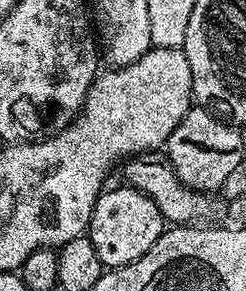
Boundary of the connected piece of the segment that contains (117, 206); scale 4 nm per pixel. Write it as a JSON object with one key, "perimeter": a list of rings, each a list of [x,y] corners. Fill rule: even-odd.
{"perimeter":[[[132,187],[125,189],[106,188],[101,198],[95,203],[95,211],[91,215],[91,223],[87,236],[95,247],[95,255],[99,255],[102,266],[117,269],[127,263],[135,263],[160,239],[167,228],[167,222],[155,207],[155,199]]]}

